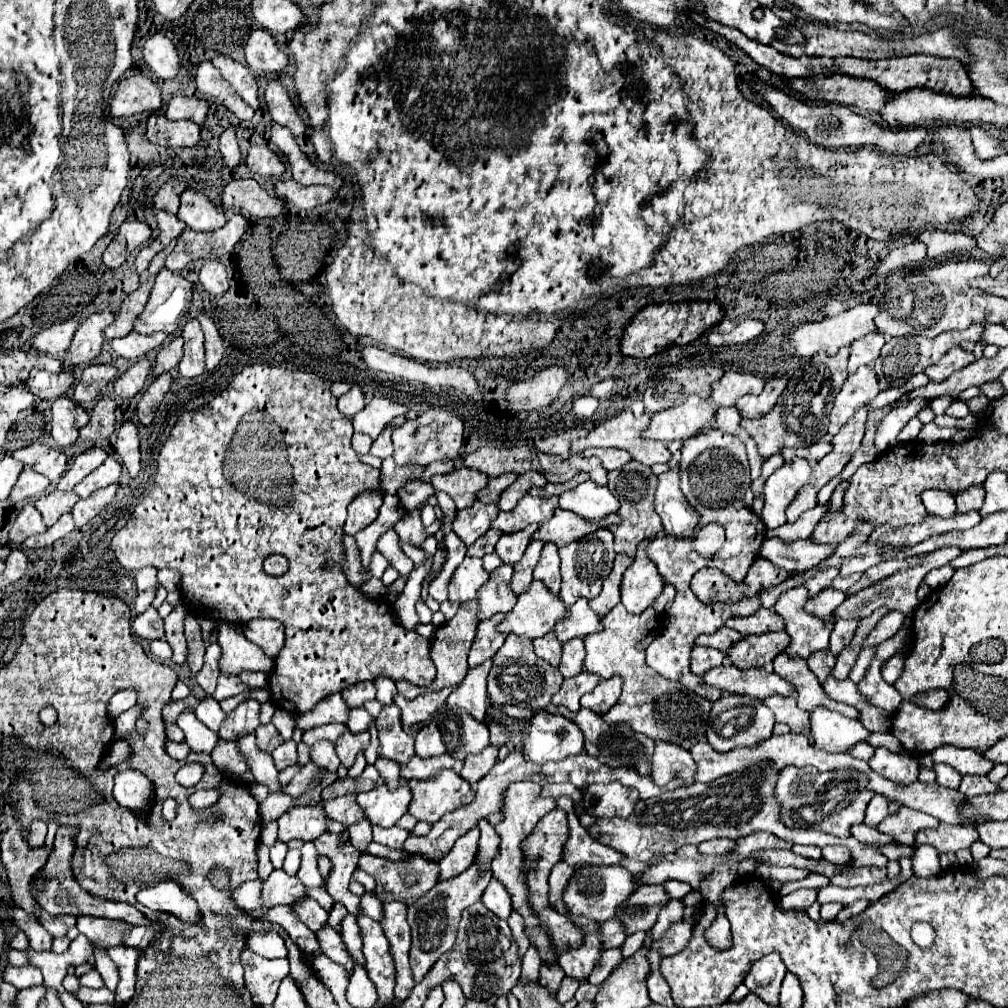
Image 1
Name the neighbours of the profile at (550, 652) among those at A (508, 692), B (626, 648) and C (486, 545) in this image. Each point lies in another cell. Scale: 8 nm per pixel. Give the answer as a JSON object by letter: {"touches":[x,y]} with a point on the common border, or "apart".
{"A":{"touches":[540,656]},"B":"apart","C":"apart"}

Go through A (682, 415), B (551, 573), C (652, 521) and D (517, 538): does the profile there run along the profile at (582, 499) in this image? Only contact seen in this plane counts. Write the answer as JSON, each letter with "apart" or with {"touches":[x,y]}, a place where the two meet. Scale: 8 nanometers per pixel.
{"A":"apart","B":"apart","C":{"touches":[615,497]},"D":"apart"}

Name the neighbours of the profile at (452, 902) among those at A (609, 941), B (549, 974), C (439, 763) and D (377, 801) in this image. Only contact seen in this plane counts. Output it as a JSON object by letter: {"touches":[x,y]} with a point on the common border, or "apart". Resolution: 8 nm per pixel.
{"A":"apart","B":"apart","C":"apart","D":"apart"}

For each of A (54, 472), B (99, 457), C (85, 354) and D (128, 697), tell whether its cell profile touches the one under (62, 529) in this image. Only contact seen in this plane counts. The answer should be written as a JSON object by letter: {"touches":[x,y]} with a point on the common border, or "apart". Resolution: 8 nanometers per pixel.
{"A":"apart","B":"apart","C":"apart","D":"apart"}

